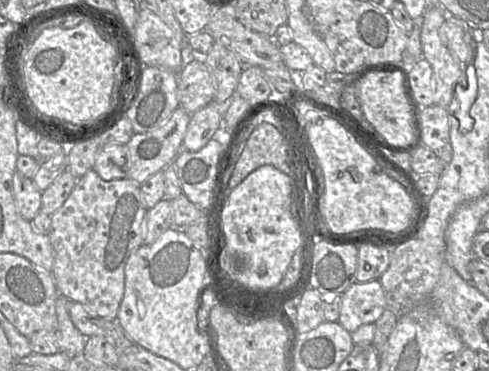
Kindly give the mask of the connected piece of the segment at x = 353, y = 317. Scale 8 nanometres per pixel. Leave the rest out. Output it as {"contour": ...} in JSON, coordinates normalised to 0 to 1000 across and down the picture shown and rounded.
{"contour":[[[775,755],[726,760],[697,792],[691,871],[720,898],[744,873],[767,871],[789,830],[787,787]]]}

